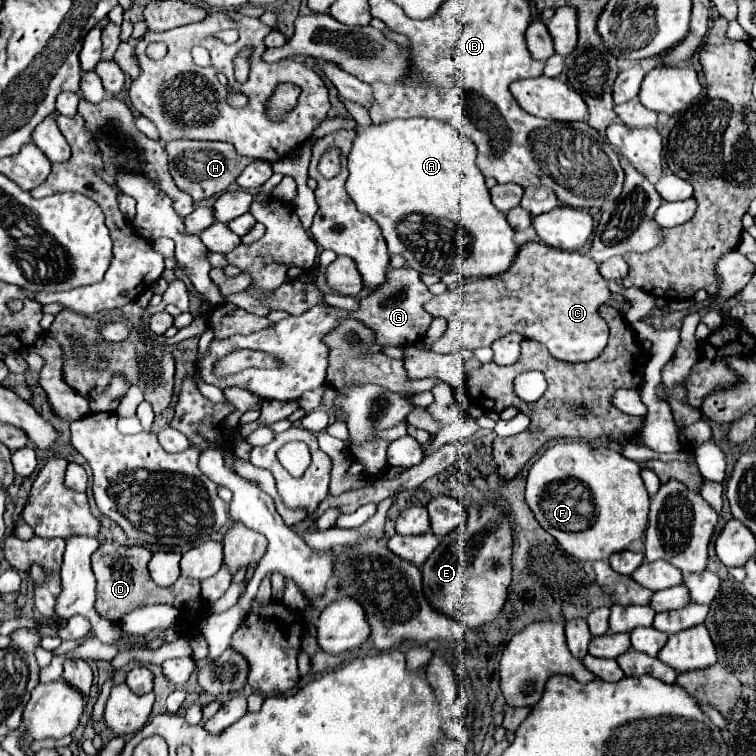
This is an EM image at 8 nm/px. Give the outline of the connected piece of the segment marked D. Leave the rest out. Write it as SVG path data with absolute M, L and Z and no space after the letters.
M104 540L92 556L92 570L96 576L96 612L106 620L122 620L128 612L156 602L178 604L184 612L200 608L200 580L180 576L180 584L160 588L148 574L150 550L144 546L120 546L118 542Z

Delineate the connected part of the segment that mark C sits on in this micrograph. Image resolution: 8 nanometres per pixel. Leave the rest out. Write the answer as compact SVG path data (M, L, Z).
M528 242L508 272L462 282L458 288L434 296L424 304L424 310L448 320L448 330L432 344L438 354L490 346L500 336L518 332L542 342L558 360L588 362L604 350L608 340L608 326L598 316L598 306L606 304L608 298L608 284L588 256Z

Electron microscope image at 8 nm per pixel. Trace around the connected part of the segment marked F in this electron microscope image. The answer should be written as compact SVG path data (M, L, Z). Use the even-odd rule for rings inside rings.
M558 442L556 446L548 448L548 450L532 464L532 468L530 468L530 472L528 472L528 478L526 478L526 502L528 502L530 510L534 512L536 520L540 522L540 526L542 526L548 534L552 534L568 554L572 554L574 558L580 558L580 560L590 560L590 562L594 562L594 560L608 560L614 552L622 552L622 550L626 550L634 540L640 540L640 538L644 536L644 530L646 530L646 524L648 524L648 506L650 506L650 502L648 502L648 492L646 492L644 482L642 482L642 478L640 478L640 466L638 466L636 462L624 458L620 452L614 452L614 450L610 450L610 448L592 448L592 446L586 444L586 442Z

